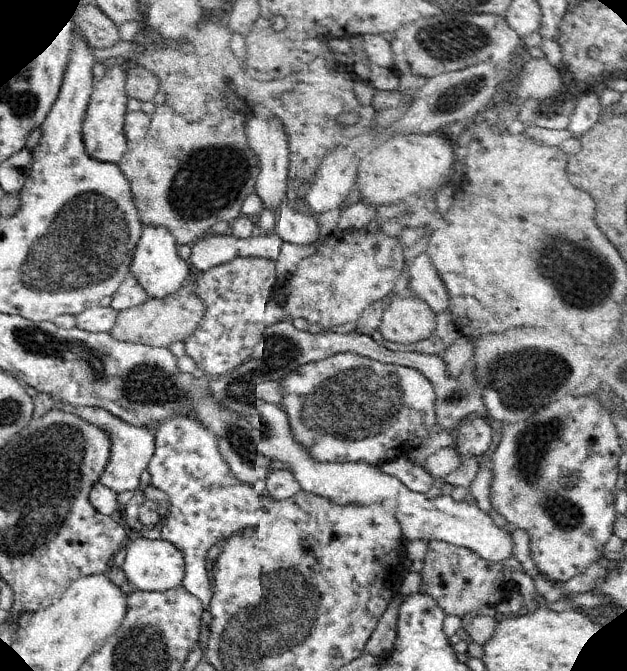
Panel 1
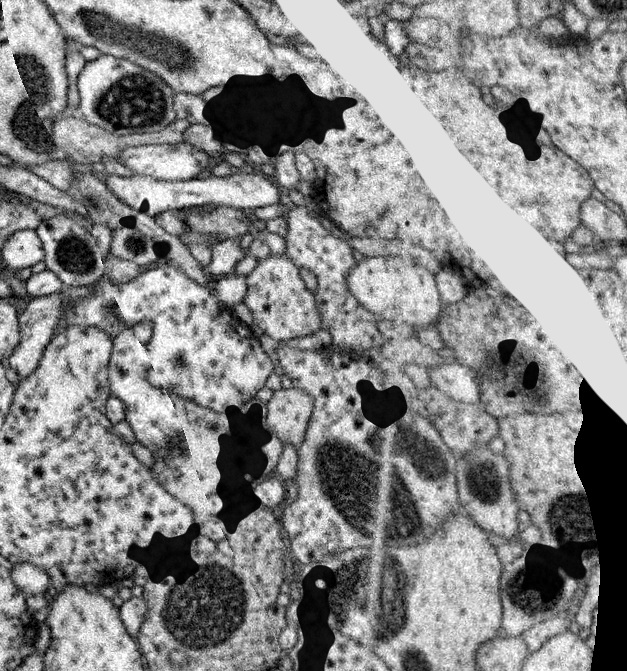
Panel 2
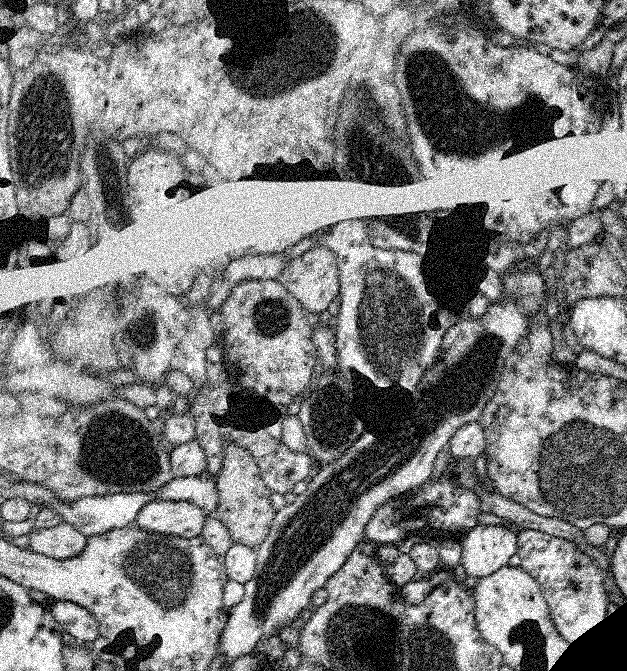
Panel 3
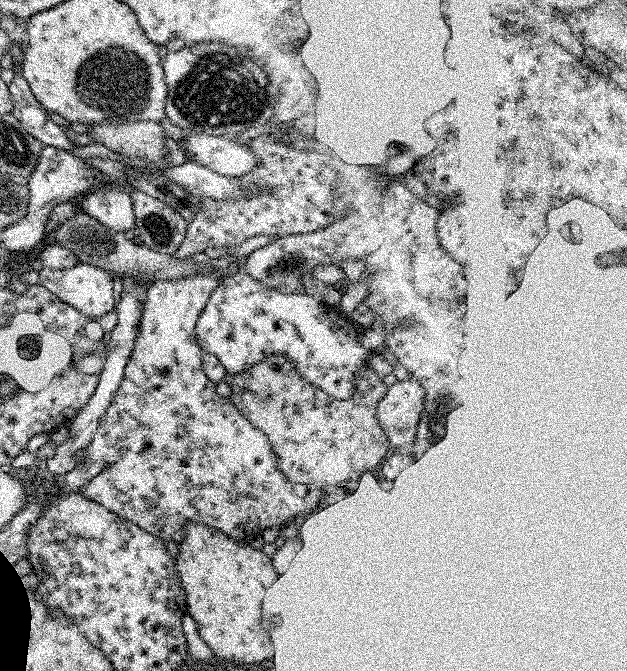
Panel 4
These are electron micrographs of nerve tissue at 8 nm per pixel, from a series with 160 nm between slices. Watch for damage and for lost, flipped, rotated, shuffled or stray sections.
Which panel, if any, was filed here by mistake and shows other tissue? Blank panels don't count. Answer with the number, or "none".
none

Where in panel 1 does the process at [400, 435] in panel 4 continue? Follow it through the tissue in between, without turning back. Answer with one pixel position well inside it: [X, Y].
[406, 321]

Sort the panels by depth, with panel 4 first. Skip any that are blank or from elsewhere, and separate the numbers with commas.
4, 2, 1, 3

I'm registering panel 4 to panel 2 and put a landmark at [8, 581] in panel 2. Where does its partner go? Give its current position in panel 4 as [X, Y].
[149, 550]

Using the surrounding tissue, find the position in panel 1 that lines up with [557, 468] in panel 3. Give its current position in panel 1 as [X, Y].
[271, 582]

